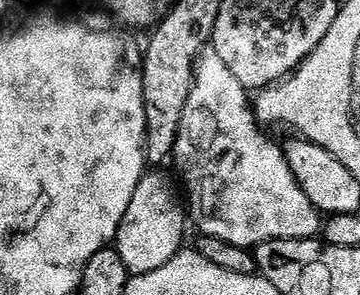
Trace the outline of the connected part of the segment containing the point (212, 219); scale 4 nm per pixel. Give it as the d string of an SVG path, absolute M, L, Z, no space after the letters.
M212 48L203 50L198 55L198 59L194 61L194 83L192 84L192 92L188 96L188 104L184 104L184 116L180 120L180 132L176 136L172 163L174 162L175 168L178 169L178 174L182 177L183 184L186 185L186 194L190 197L190 206L188 202L189 217L190 214L194 217L194 222L198 225L200 233L207 234L208 237L215 238L216 241L223 242L226 246L257 248L260 244L272 240L314 238L317 235L317 230L319 233L323 229L324 222L320 217L320 211L312 204L312 200L308 200L308 196L300 188L296 176L292 176L292 168L288 168L285 149L281 145L277 146L276 143L269 142L264 133L266 132L260 127L252 109L251 95L242 87L240 80L236 80L236 76L232 76L232 71L228 69L224 64L224 59L215 50Z

